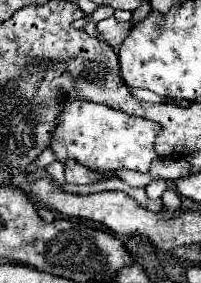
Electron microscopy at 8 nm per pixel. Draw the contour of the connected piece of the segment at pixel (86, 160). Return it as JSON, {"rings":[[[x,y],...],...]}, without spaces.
{"rings":[[[74,98],[62,104],[58,124],[52,132],[50,148],[54,150],[58,162],[64,164],[68,158],[72,158],[78,164],[90,168],[92,172],[116,172],[120,168],[148,172],[152,160],[156,158],[154,138],[158,136],[158,132],[160,132],[158,122],[128,116],[104,104]]]}

